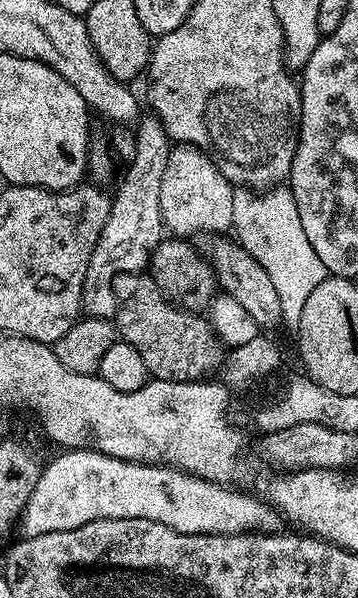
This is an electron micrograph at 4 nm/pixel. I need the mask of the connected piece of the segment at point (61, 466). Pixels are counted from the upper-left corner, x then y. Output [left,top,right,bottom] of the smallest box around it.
[20,449,284,539]

